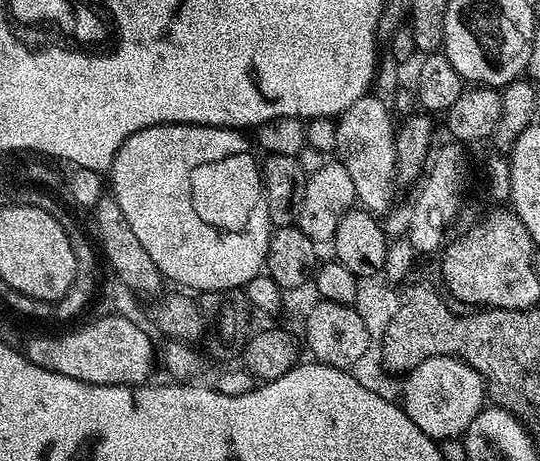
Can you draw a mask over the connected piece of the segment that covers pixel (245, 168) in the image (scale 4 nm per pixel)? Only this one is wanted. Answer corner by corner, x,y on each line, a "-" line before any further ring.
153,125
147,129
141,129
136,131
131,135
131,137
126,140
125,143
120,147
120,151
116,151
116,159
111,163
108,170
108,178
110,177
110,185
112,188
112,196
116,199
116,203
120,203
120,211
124,211
124,219
128,219
128,224
132,227
132,232
136,235
136,239
140,239
141,245
144,246
144,251
148,251
148,256
151,257
152,263
156,263
156,267
162,272
163,278
167,282
175,281
175,286
181,287
186,291
195,291
199,294
211,293
217,289
242,289
246,287
246,284
253,279
257,273
261,274
263,272
266,256
268,255
268,243
270,242
270,235
272,232
272,226
270,220
268,219
268,203
266,202
266,196
262,190
262,171
260,168
259,158
254,158
255,150
252,148
250,150
250,145
245,141
243,134
241,132
232,129
217,129
211,125

